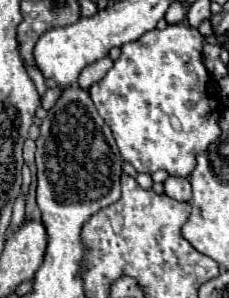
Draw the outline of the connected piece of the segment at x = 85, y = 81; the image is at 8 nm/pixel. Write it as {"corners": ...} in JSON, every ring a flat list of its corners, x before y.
{"corners":[[108,56,98,60,98,62,92,62,90,66,86,66,82,70,82,74,78,76,78,84,82,86,82,90,88,90,94,82,98,82,106,74,106,70,110,70,110,66,112,66,112,60]]}

